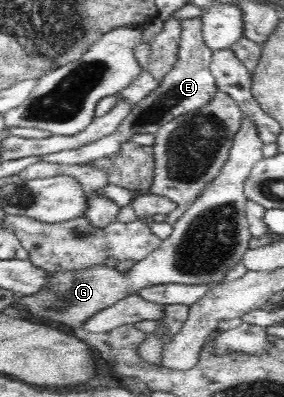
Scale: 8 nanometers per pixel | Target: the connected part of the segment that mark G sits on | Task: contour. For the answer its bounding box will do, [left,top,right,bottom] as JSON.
[17,115,264,329]

